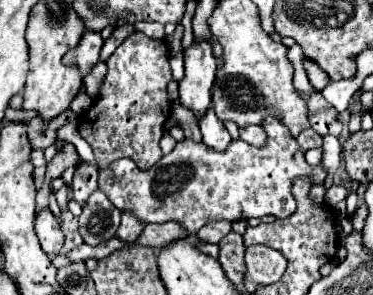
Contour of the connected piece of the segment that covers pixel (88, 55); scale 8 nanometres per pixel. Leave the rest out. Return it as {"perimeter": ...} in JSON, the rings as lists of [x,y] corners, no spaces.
{"perimeter":[[[85,32],[81,42],[65,56],[65,64],[75,64],[81,72],[81,78],[85,78],[99,62],[101,46],[103,46],[103,38],[99,32]]]}

